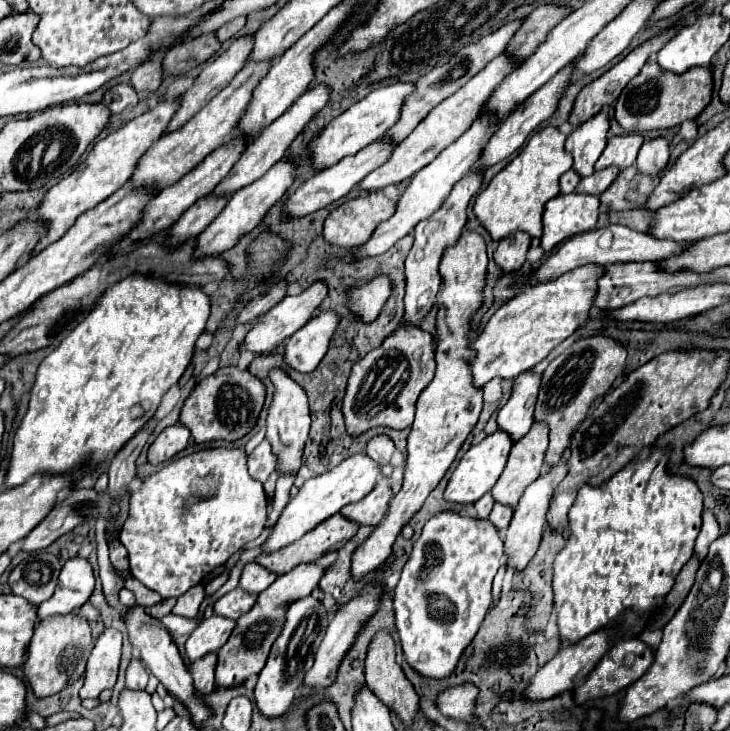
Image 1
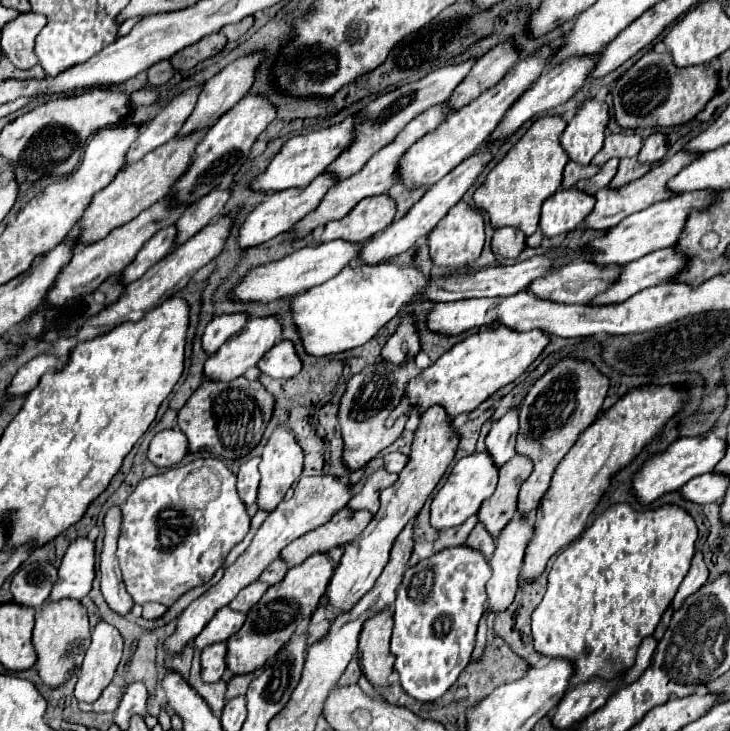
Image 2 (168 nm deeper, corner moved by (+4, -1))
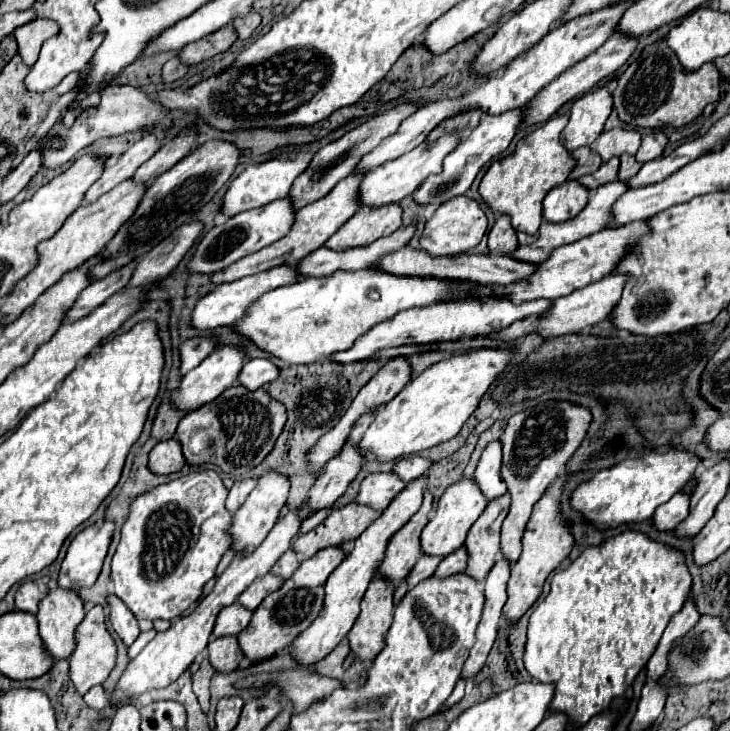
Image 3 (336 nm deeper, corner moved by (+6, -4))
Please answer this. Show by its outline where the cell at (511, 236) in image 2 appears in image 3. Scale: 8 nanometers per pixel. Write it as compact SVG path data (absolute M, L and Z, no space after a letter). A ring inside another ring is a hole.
M501 215L489 231L489 249L493 255L511 255L515 247L519 247L519 243L509 223L509 215Z

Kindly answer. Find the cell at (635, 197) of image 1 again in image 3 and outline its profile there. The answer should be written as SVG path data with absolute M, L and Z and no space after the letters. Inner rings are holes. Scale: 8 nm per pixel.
M621 155L621 167L619 167L619 181L629 179L631 175L637 175L641 169L641 163L633 155Z

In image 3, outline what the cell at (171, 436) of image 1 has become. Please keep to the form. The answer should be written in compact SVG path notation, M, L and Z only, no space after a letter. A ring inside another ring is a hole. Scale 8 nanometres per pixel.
M175 439L157 443L149 453L149 469L155 475L169 475L181 471L185 465L185 457L181 453L181 445Z

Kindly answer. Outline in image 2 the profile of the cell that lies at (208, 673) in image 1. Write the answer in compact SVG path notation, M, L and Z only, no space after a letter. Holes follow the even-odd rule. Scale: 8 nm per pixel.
M225 642L207 646L201 652L201 678L205 682L219 682L225 672Z

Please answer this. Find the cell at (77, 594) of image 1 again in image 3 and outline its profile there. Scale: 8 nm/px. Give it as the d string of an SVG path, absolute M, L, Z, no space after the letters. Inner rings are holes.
M101 521L85 527L73 537L67 557L61 563L59 587L79 589L91 587L97 581L113 539L113 531L113 521Z

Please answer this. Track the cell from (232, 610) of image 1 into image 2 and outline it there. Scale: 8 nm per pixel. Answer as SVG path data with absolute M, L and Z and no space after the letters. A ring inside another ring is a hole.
M253 582L253 584L249 584L247 588L243 588L243 590L239 592L239 596L237 596L235 600L231 600L229 608L247 614L249 608L251 608L251 606L253 606L253 604L255 604L263 594L265 594L267 588L269 588L269 586L263 584L263 582Z

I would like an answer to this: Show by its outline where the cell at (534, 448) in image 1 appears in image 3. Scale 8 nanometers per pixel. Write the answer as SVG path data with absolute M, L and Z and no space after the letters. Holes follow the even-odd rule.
M509 493L497 499L497 503L489 503L481 517L473 523L465 549L469 553L465 573L481 583L491 567L499 559L499 529L509 511Z

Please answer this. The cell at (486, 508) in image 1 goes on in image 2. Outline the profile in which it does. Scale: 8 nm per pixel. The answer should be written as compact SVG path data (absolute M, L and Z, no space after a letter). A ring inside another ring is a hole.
M473 514L469 520L465 520L465 522L459 524L459 526L441 530L441 532L439 532L439 538L435 540L435 552L443 550L443 548L447 548L447 546L455 546L455 544L465 542L475 524L477 524L477 514Z

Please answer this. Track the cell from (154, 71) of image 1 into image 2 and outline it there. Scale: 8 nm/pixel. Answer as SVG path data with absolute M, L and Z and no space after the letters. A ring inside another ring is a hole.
M169 60L157 62L155 66L151 66L151 68L147 70L147 82L149 82L149 86L153 86L153 88L163 86L171 76L173 76L173 68L171 68Z

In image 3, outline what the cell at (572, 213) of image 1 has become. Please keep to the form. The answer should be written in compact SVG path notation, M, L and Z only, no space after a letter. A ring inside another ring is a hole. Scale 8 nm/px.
M567 179L559 187L553 187L543 201L543 217L545 221L561 223L573 219L573 215L581 213L589 197L589 191L579 183Z

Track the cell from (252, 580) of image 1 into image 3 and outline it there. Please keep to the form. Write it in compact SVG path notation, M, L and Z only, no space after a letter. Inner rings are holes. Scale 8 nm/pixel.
M289 549L289 551L285 551L285 553L279 557L279 561L273 565L271 573L277 573L277 575L289 579L289 577L295 573L297 567L299 567L299 557L297 557L297 553L295 553L293 549Z

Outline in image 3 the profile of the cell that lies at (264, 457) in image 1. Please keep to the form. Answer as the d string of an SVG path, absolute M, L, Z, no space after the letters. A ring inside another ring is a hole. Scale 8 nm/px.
M241 479L241 481L235 481L235 485L233 485L231 491L229 491L227 503L225 503L227 511L229 511L229 513L235 513L235 511L243 505L243 501L247 499L247 495L255 489L255 485L257 485L255 479Z

